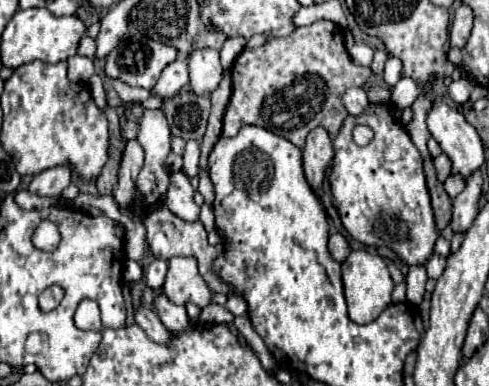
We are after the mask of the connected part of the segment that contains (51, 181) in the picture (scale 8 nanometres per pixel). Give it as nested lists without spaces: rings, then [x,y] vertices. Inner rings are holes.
[[[60,165],[36,175],[30,181],[28,191],[36,195],[46,195],[46,197],[60,197],[62,189],[66,189],[70,181],[72,181],[72,169],[68,165]]]

